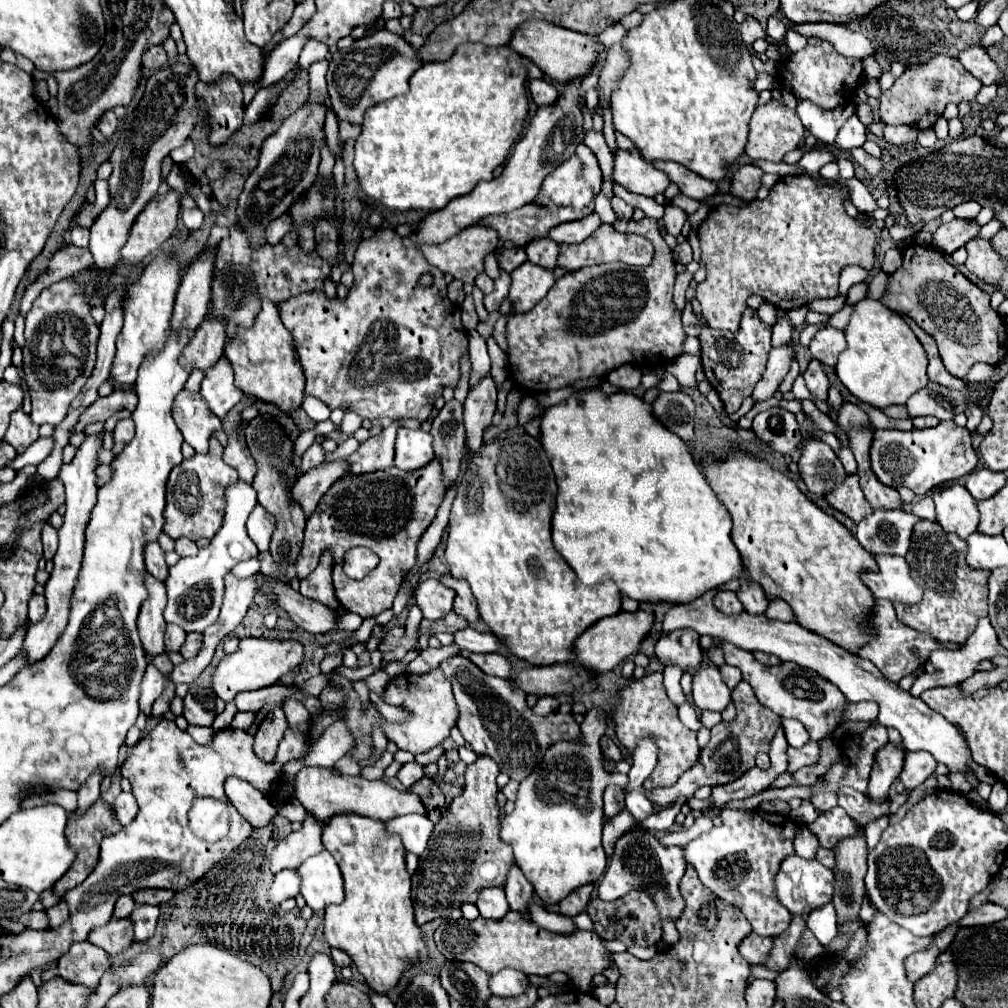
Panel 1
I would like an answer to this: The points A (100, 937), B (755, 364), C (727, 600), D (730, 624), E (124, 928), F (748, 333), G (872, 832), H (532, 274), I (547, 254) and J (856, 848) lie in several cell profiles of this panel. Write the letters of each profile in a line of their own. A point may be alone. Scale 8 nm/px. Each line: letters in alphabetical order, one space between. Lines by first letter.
A E
B F
C
D
G
H
I
J

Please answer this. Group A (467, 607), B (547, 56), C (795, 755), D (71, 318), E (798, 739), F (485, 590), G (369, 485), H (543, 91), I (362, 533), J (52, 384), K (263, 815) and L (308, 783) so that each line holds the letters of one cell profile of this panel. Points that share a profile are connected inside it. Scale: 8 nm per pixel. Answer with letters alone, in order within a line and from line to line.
A
B
C
D J
E
F
G I
H
K
L

